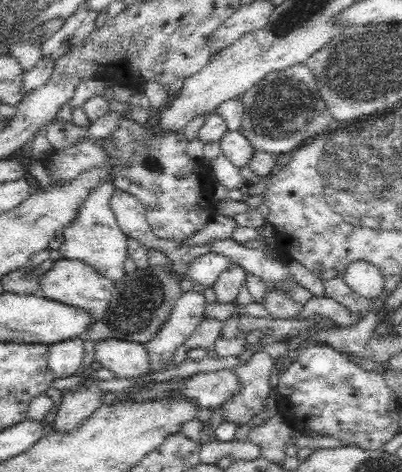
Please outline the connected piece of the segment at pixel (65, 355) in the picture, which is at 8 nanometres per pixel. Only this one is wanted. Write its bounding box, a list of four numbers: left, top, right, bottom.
[48,337,90,378]

